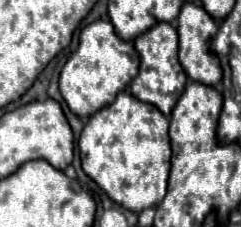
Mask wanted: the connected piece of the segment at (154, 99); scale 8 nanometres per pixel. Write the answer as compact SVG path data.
M157 22L153 28L149 28L145 34L135 38L135 42L133 42L135 50L139 52L141 66L139 66L139 74L131 82L129 90L141 102L157 106L165 116L171 114L171 110L173 110L175 102L179 100L181 92L185 90L185 82L187 82L187 74L177 56L177 42L179 42L177 30L169 22Z

